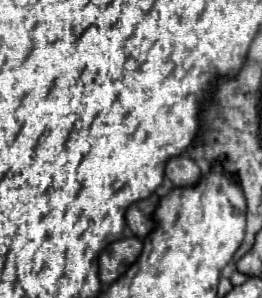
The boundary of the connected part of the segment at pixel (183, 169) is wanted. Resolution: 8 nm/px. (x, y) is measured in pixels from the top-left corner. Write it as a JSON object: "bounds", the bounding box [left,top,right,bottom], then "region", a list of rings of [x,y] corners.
{"bounds":[166,154,202,188],"region":[[[186,154],[184,156],[176,156],[166,164],[166,178],[172,180],[174,186],[178,188],[186,188],[192,184],[198,184],[202,178],[200,168],[196,166],[194,160],[190,160]]]}

